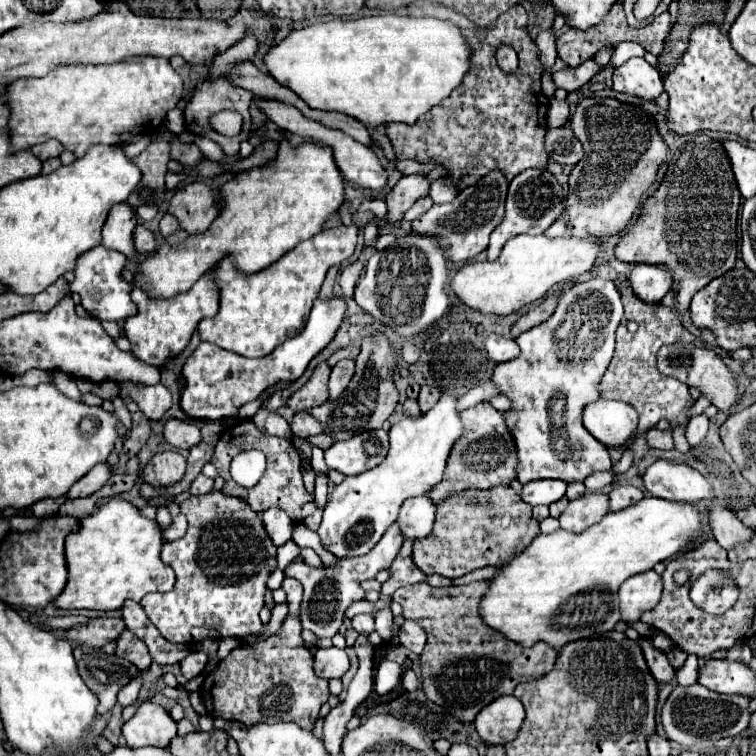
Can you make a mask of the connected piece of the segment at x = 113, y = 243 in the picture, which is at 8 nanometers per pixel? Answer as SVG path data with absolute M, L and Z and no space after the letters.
M114 205L104 227L102 227L102 247L124 253L128 259L138 259L138 251L134 247L134 227L136 215L130 205Z

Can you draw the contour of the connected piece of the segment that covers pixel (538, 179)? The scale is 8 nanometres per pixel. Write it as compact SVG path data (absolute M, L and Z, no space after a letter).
M526 169L510 181L508 197L506 197L506 215L504 221L492 231L490 245L488 245L488 261L494 261L500 255L500 249L508 239L520 233L540 235L544 233L556 219L566 213L566 191L558 183L556 175L548 169Z

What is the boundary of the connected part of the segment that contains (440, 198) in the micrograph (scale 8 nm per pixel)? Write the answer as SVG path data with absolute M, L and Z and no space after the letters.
M440 177L432 183L432 189L430 189L430 197L436 205L442 205L442 203L450 203L454 201L458 195L458 189L454 187L454 183L450 181L450 177Z

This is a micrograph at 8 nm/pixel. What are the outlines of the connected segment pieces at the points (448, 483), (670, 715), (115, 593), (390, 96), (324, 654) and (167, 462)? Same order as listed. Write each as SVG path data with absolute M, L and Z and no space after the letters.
M482 401L466 411L464 417L464 437L456 441L452 453L448 457L448 465L444 471L444 479L430 491L432 501L440 503L454 493L462 493L468 489L492 489L498 485L510 485L516 479L518 455L512 431L506 427L504 413L494 409L488 401Z
M694 683L688 687L676 685L666 705L662 707L662 725L668 739L684 747L694 747L696 743L702 743L702 741L738 737L748 727L748 721L750 721L748 703L750 701L740 695L720 695L700 683Z
M112 497L96 513L82 519L80 531L68 535L68 585L54 605L60 609L110 611L120 609L126 599L140 601L152 591L170 591L174 571L160 559L162 545L162 531L154 519L144 517L130 501Z
M386 13L360 19L330 19L296 29L270 49L264 63L276 81L298 93L298 97L312 109L348 113L366 125L390 121L412 125L420 115L442 103L462 83L470 69L470 47L462 29L452 21Z
M328 647L328 649L318 649L314 655L314 671L318 677L340 679L348 669L350 669L350 659L344 649Z
M178 451L156 453L142 469L142 479L148 485L174 485L186 473L186 457Z

